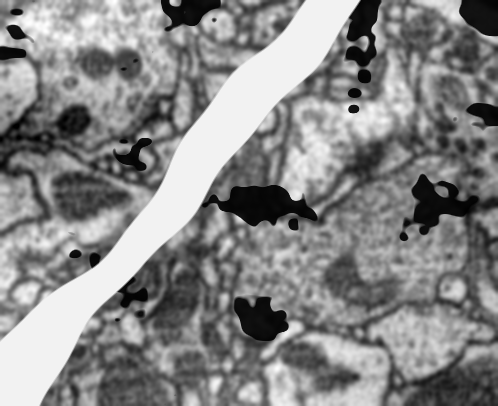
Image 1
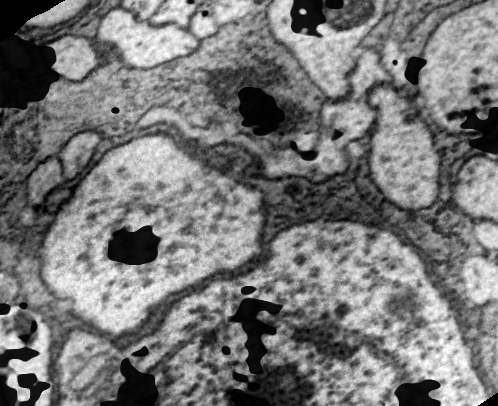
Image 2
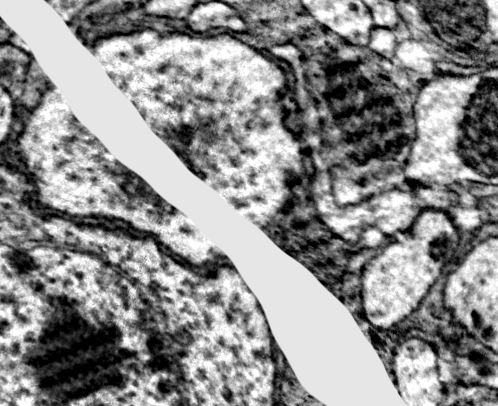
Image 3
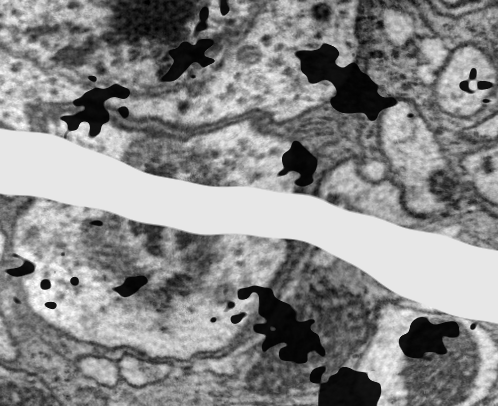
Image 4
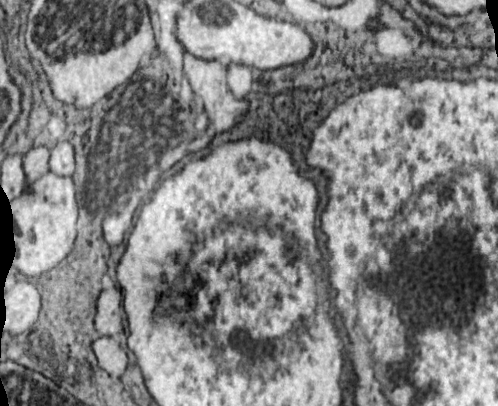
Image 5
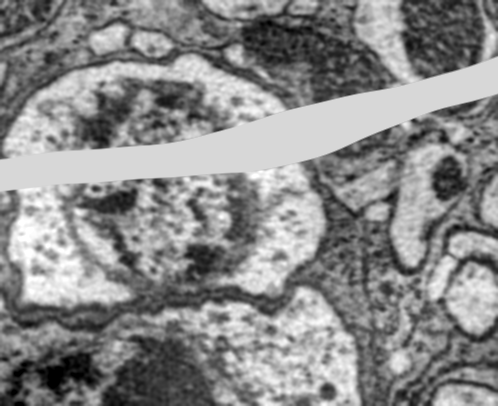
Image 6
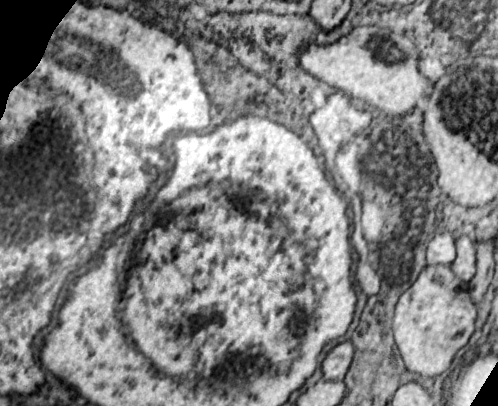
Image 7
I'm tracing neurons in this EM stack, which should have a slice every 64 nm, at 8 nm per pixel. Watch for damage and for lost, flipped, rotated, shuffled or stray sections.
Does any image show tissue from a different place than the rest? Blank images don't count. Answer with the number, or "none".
1

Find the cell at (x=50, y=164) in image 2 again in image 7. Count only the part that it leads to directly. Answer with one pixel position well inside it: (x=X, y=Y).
(x=325, y=396)

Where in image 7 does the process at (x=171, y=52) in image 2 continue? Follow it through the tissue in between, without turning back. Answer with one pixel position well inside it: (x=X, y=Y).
(x=435, y=318)

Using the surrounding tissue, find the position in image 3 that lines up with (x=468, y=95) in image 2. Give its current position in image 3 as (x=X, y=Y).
(x=475, y=306)

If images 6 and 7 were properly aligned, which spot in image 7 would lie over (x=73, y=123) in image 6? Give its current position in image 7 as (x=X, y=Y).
(x=217, y=384)

